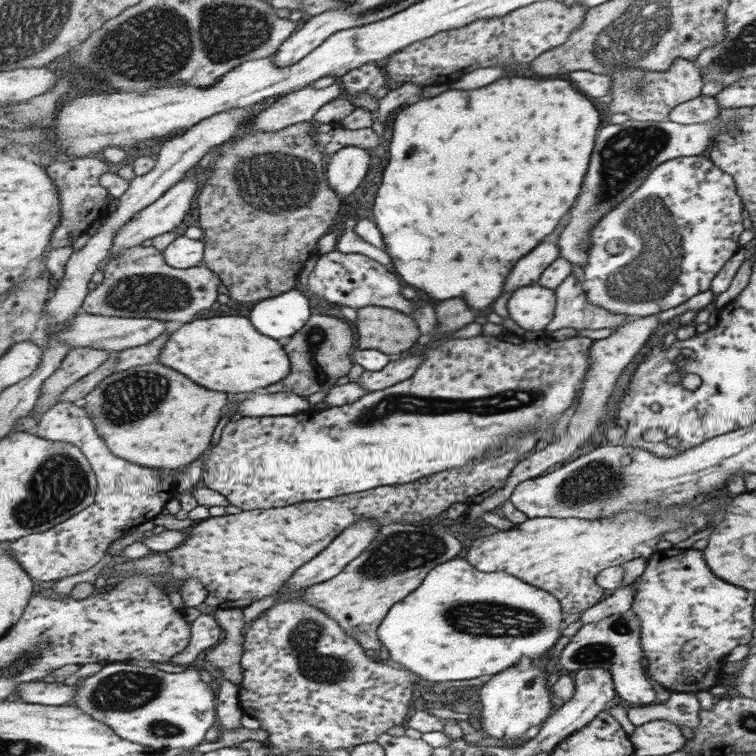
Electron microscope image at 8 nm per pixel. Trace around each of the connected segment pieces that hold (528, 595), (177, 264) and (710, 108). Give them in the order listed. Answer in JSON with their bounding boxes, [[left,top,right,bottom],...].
[[378,557,566,682],[165,236,205,269],[669,95,720,125]]

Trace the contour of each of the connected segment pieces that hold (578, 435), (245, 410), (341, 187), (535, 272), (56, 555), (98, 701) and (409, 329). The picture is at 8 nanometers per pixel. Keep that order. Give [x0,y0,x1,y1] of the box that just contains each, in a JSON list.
[[465,314,659,523],[237,390,313,417],[327,146,372,196],[503,239,561,292],[2,402,169,583],[72,662,219,750],[354,306,422,354]]

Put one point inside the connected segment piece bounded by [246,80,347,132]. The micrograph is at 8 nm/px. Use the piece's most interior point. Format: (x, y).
(301, 106)

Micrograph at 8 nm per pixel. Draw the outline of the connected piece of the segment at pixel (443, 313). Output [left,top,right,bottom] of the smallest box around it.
[435,298,475,334]

